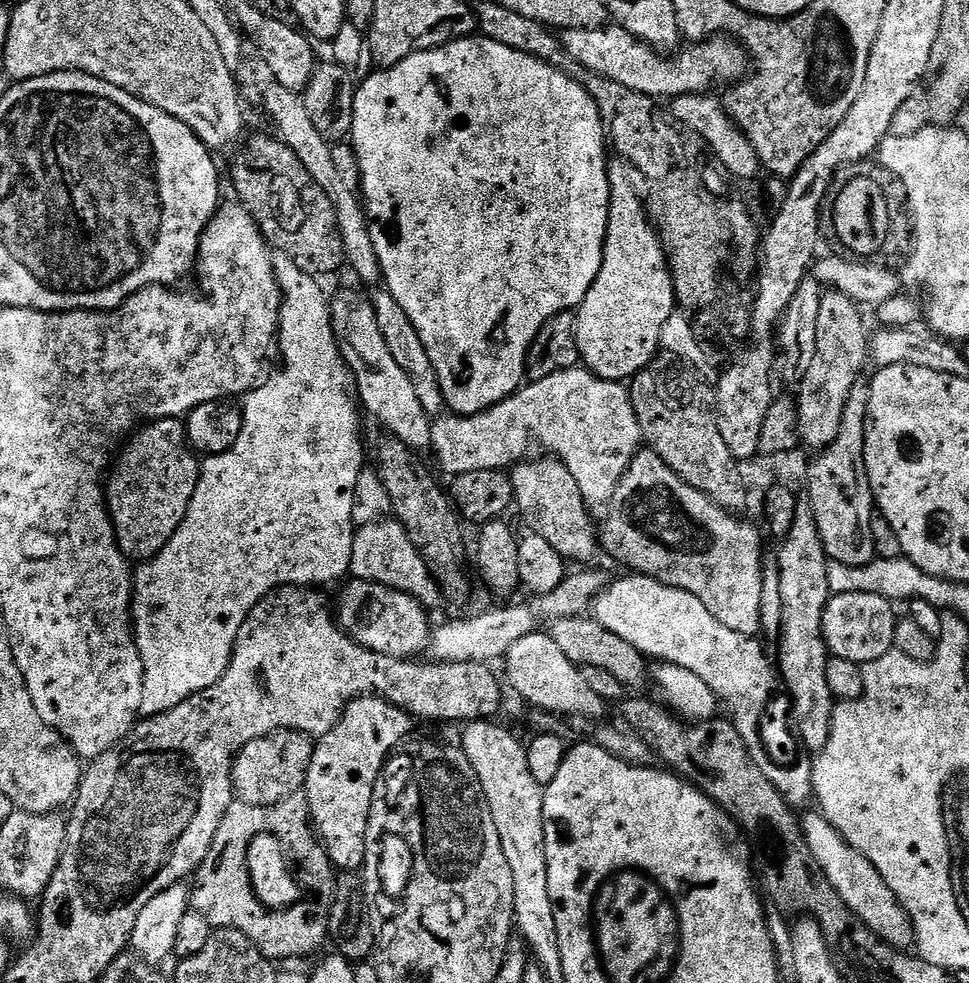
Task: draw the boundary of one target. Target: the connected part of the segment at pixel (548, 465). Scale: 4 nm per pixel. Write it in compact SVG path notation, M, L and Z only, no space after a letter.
M555 458L544 459L548 460L529 459L511 469L515 511L520 511L521 518L528 523L527 531L546 538L565 562L577 560L580 563L577 565L587 565L595 558L596 548L598 552L598 534L594 528L592 530L589 505L585 504L578 482L574 482L574 474L570 474L567 466Z

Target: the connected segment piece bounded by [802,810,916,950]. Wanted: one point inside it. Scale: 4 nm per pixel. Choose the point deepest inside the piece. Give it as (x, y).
(864, 891)

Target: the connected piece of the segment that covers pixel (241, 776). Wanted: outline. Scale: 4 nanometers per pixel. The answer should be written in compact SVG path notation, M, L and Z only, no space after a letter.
M278 731L266 734L239 749L232 763L232 791L235 799L244 804L270 806L301 791L313 747L313 737L304 732Z

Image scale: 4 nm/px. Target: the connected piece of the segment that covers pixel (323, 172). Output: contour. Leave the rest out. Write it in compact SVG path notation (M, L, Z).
M268 82L264 88L264 108L277 128L275 131L279 139L283 140L284 144L298 156L298 161L302 162L309 171L310 178L322 188L325 195L330 198L330 202L333 203L334 212L337 214L337 230L344 247L347 267L352 267L353 274L362 283L379 285L382 280L380 263L378 254L374 254L374 241L370 239L368 215L364 213L361 197L354 190L349 190L344 185L344 180L338 175L334 166L332 144L326 138L322 138L322 134L318 134L310 113L306 111L303 95L290 90L287 84Z

